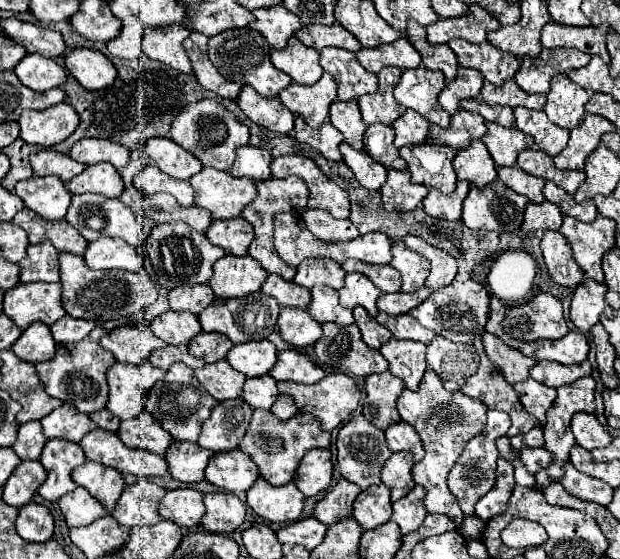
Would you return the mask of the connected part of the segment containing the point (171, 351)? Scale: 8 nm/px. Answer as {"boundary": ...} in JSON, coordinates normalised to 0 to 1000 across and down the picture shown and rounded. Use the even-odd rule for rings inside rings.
{"boundary":[[[269,617],[269,621],[263,621],[263,624],[253,624],[250,631],[244,631],[240,646],[244,646],[250,657],[260,657],[260,660],[269,660],[269,657],[273,657],[276,649],[282,649],[282,646],[298,649],[298,653],[308,657],[311,664],[315,664],[315,660],[324,660],[324,657],[331,653],[331,646],[305,635],[305,621],[302,621],[302,617]]]}

